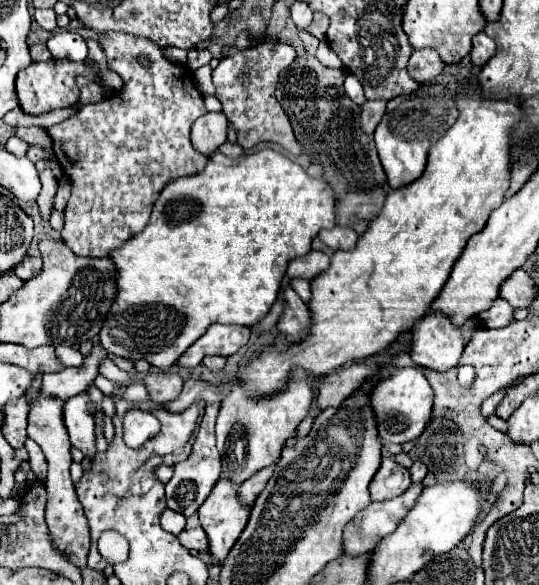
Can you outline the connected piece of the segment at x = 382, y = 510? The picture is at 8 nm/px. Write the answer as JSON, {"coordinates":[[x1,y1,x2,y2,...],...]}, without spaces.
{"coordinates":[[413,484,397,498,387,502,373,502,363,508,343,532,343,554,365,554,367,550,373,550,383,536,391,534,399,526,421,492,423,486]]}

